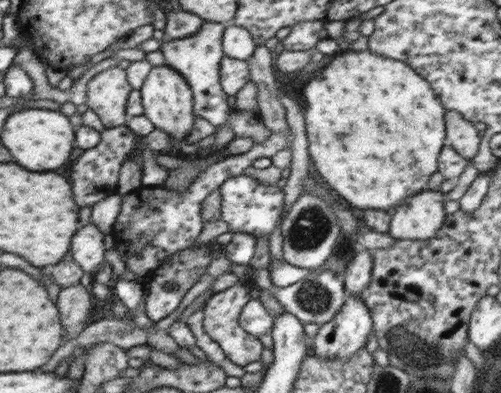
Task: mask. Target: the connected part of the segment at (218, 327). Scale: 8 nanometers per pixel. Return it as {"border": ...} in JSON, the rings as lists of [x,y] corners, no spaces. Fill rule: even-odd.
{"border":[[[250,276],[239,278],[233,285],[220,292],[214,292],[202,306],[202,329],[222,349],[223,355],[243,367],[247,363],[259,360],[263,347],[256,336],[249,335],[239,324],[240,314],[249,299],[249,289],[253,288],[254,282]]]}

